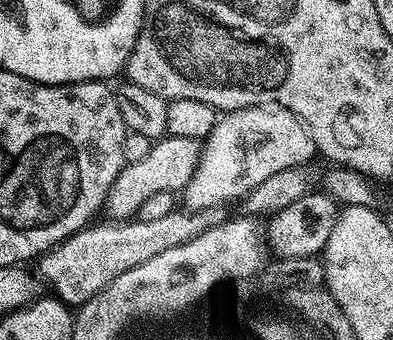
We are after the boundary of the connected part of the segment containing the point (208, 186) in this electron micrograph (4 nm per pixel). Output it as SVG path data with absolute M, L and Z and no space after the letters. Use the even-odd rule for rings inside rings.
M240 107L238 111L228 111L216 118L213 129L202 140L199 164L193 177L187 182L186 206L192 211L223 207L244 196L261 181L289 169L289 165L312 162L317 152L307 126L284 107Z

